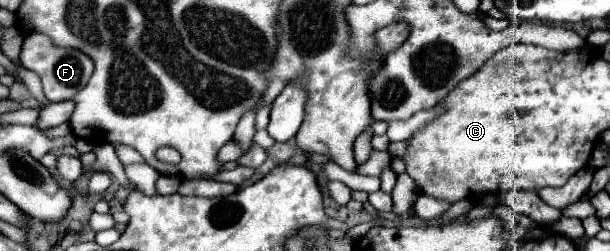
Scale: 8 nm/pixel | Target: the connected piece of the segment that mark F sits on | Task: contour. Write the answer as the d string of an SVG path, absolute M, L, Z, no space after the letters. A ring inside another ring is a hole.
M30 33L24 39L20 61L26 69L38 73L48 101L72 99L80 89L84 89L90 75L94 73L94 63L86 53L80 53L80 49L60 49L52 45L50 37L44 37L44 33Z

